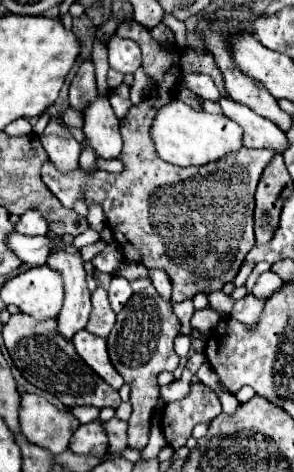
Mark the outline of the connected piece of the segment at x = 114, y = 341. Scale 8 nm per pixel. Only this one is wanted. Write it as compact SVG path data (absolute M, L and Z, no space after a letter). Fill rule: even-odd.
M134 293L126 307L116 315L116 325L106 337L108 355L114 369L130 385L132 417L128 419L128 447L144 449L150 437L152 413L158 405L160 385L156 377L162 371L174 371L178 367L178 355L174 353L174 337L180 331L180 321L176 319L172 305L158 295L158 301L148 303L142 293Z

